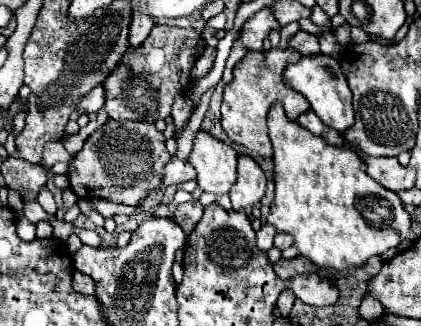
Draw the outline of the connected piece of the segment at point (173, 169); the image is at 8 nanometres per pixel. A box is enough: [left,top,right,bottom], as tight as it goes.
[162,155,196,185]

